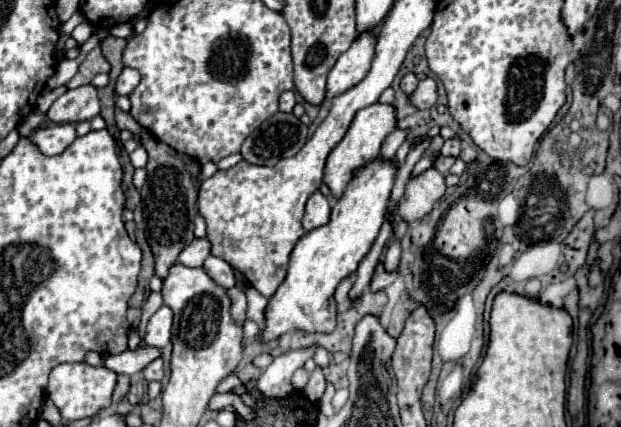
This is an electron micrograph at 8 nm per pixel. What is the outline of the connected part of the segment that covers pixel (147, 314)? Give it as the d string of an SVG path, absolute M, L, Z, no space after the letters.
M153 291L151 295L149 295L149 299L147 299L147 303L143 305L143 317L141 317L141 323L139 323L139 337L141 337L141 343L139 343L139 347L141 349L145 349L147 345L145 345L145 341L143 341L143 333L145 333L145 327L147 327L147 321L151 319L151 315L159 309L163 305L163 299L161 299L161 293L157 293L157 291Z

